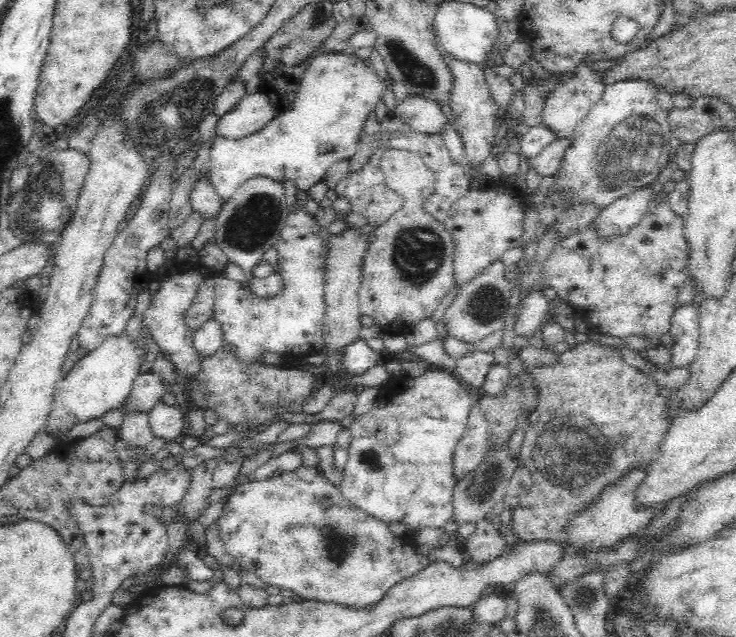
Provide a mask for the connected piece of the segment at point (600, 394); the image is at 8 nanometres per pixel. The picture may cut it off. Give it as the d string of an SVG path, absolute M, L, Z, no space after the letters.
M594 339L573 349L567 348L550 366L524 367L523 376L528 378L537 404L530 412L530 425L525 430L519 459L522 466L532 469L534 484L530 492L512 508L511 527L526 543L553 541L559 537L568 516L596 496L604 484L620 476L630 464L648 461L658 454L662 445L660 432L664 428L660 410L664 408L670 390L657 385L650 376L626 363L622 354L610 347L610 341L603 343Z

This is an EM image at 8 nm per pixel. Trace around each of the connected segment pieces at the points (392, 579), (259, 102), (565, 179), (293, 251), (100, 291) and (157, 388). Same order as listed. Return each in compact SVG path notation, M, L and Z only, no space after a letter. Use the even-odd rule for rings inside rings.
M300 466L295 471L286 471L281 475L272 474L263 481L253 481L236 486L216 522L219 525L220 540L225 545L226 551L238 561L241 570L254 572L264 584L271 586L273 590L274 586L280 587L280 590L293 590L306 600L334 603L352 609L352 611L371 611L390 592L391 588L406 578L422 572L432 562L428 555L420 554L414 546L409 546L400 536L392 534L388 523L350 504L341 495L339 487L332 484L324 472L318 471L316 467Z
M258 90L254 94L245 94L242 100L229 113L226 113L217 122L217 134L228 137L244 137L262 130L268 123L271 123L278 115L278 108L267 93Z
M645 80L617 82L603 90L600 100L585 113L575 128L570 145L560 160L560 166L554 172L555 184L546 193L548 207L560 207L560 212L577 208L584 210L586 207L600 212L623 196L650 188L668 166L672 156L670 140L673 136L667 112L660 107L656 95L656 87Z
M292 183L285 184L285 191L287 201L290 203L290 214L280 240L274 246L278 250L278 261L280 261L278 272L282 274L284 281L286 281L284 292L278 294L275 298L259 299L256 296L249 296L244 287L241 288L243 285L234 280L228 280L224 276L214 280L216 296L213 320L221 329L225 350L228 350L228 354L232 356L236 363L244 365L258 363L260 365L262 364L260 360L266 358L268 354L302 356L302 354L319 351L321 348L323 317L325 314L325 276L319 260L324 249L319 235L321 227L315 220L315 217L308 215L302 206L297 210L292 208L296 192L294 187L292 187Z
M171 155L153 159L152 168L156 169L156 176L149 186L145 197L137 212L130 221L123 223L117 232L110 248L103 257L103 264L96 284L94 301L88 315L77 334L81 346L93 351L110 338L125 335L125 327L133 314L138 292L138 280L142 274L146 276L148 271L143 261L147 253L158 247L160 242L167 238L171 232L168 225L168 208L170 194L174 188L170 187L169 175L174 168L174 160Z
M150 373L140 374L132 386L130 395L127 397L122 408L123 416L132 413L149 412L161 401L163 396L163 387L160 385L158 378Z

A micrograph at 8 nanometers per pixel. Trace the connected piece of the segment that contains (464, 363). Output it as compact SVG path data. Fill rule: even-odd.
M474 351L455 361L453 375L470 388L480 390L484 384L488 372L495 365L495 357L492 351Z

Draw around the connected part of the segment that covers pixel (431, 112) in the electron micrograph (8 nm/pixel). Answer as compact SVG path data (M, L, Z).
M412 95L398 102L397 109L390 115L400 117L414 132L426 136L443 138L450 127L448 116L439 104L431 100L412 98Z

